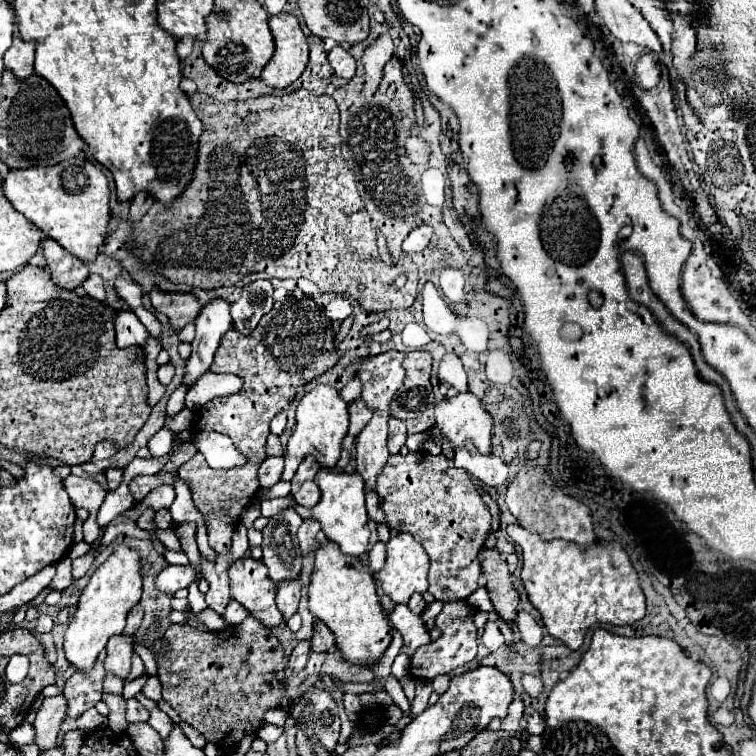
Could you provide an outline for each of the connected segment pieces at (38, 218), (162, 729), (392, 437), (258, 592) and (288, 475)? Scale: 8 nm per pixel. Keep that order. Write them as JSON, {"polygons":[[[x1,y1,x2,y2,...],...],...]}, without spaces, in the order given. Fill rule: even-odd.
{"polygons":[[[69,159,53,167,15,169,3,179,3,193,19,213,69,253,81,261,97,257,109,225,109,185,99,167,87,159]],[[137,693,135,699,137,699,143,707,149,709,149,713,151,713,151,717,149,717,149,725,151,725,163,739,169,737,169,729,173,729,169,715,163,713,163,711,157,707,157,703,153,703,151,699,147,699,143,693]],[[391,417,389,419,389,453,399,453,399,449,405,445,405,439,407,439,405,421]],[[241,557,229,565,231,597,239,601,265,627,283,623,283,615,275,605,275,585,267,577,263,561],[263,571,263,573,259,573]],[[317,385,305,397,299,401,297,407,297,425,295,431,287,443,285,449,285,471,281,475,283,481,291,481,301,459,307,455,313,455,321,465,325,467,335,467,335,463,341,457,341,441,347,435,347,425,349,425,349,413,347,413,347,403,339,397,339,391,329,387,329,385]]]}

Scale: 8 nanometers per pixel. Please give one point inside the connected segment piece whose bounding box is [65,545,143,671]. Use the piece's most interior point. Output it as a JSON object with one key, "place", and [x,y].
{"place":[114,588]}

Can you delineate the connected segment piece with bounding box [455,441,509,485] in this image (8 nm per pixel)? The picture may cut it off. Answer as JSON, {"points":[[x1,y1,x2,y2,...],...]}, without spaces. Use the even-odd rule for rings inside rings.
{"points":[[465,441,465,445,455,451,455,465,481,479,485,485,501,485,509,475,509,469,501,457,481,455,473,441]]}

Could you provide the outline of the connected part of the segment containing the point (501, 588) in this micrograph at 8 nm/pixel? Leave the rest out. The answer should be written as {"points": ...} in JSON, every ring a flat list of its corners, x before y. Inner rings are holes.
{"points":[[483,549,479,555,483,575,487,579,487,591,493,601,497,615,511,623,517,617,519,595,511,585,511,573,507,569,507,561,495,549]]}

